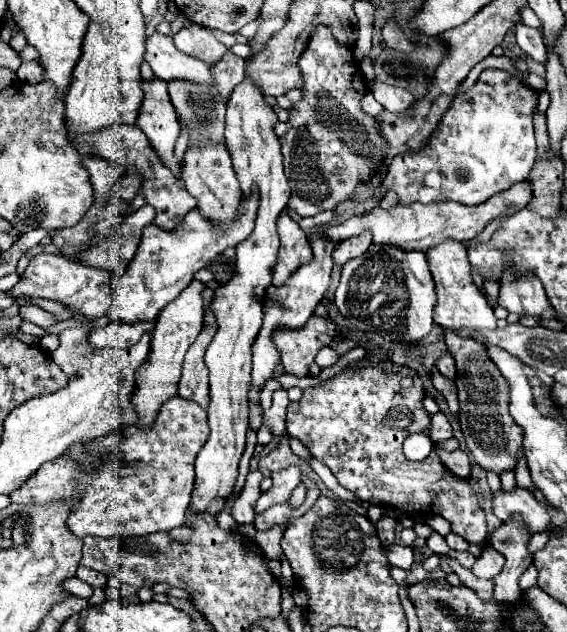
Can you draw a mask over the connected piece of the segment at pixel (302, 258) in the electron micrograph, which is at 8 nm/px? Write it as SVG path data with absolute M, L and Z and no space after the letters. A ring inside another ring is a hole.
M287 211L279 215L277 233L281 239L281 247L279 247L279 261L273 269L273 285L283 285L301 265L313 261L313 251L307 241L307 235L287 215Z

